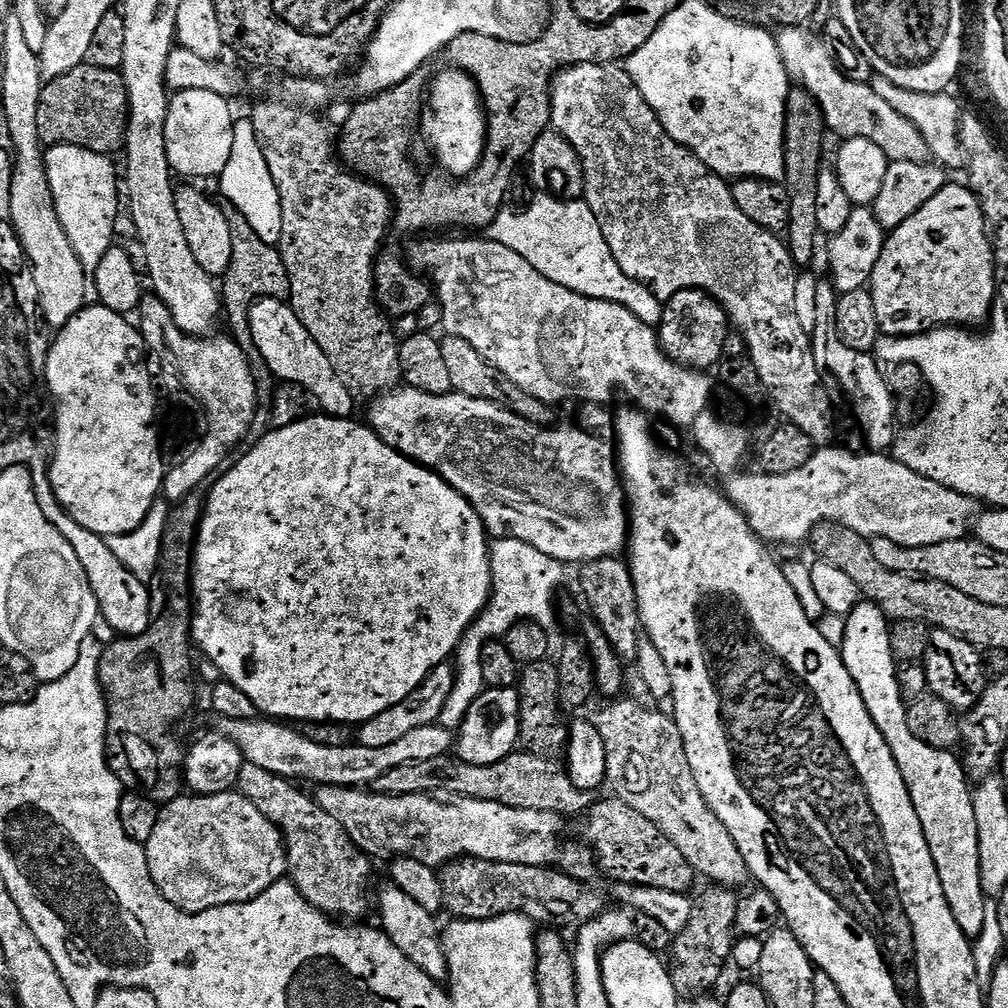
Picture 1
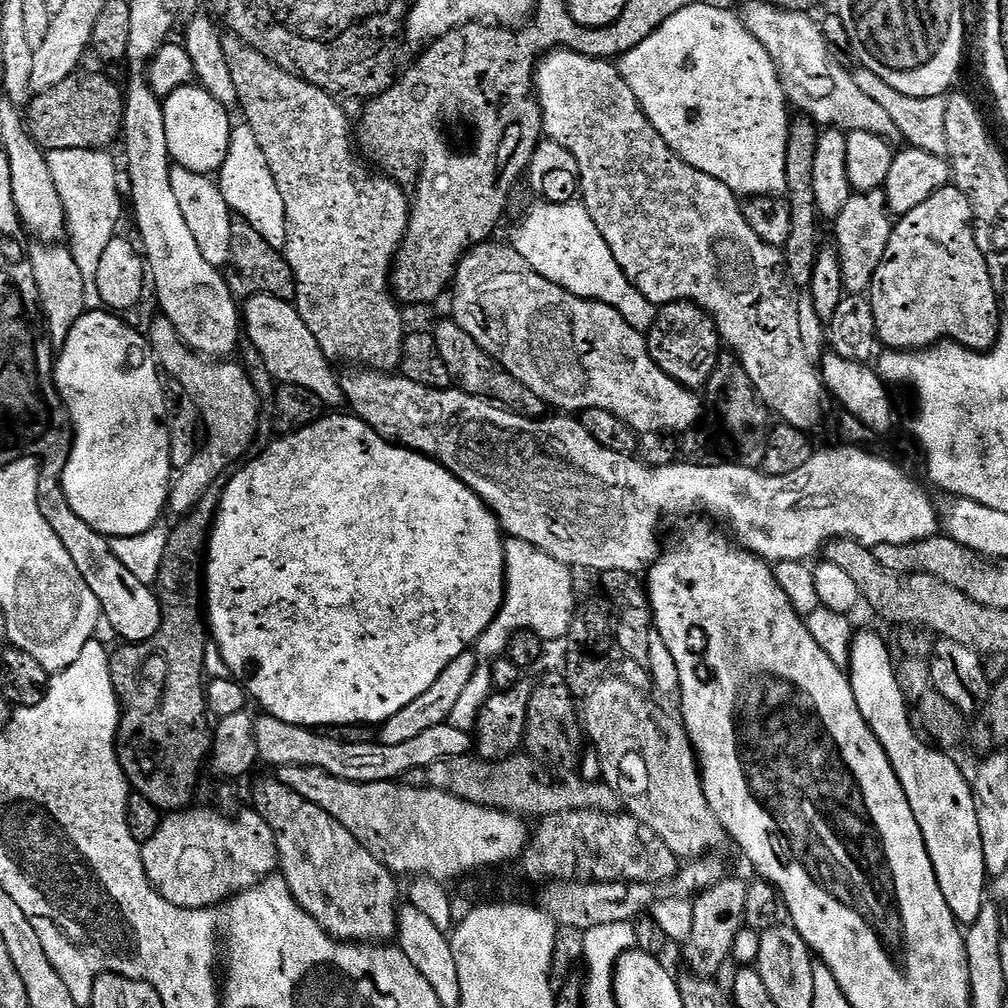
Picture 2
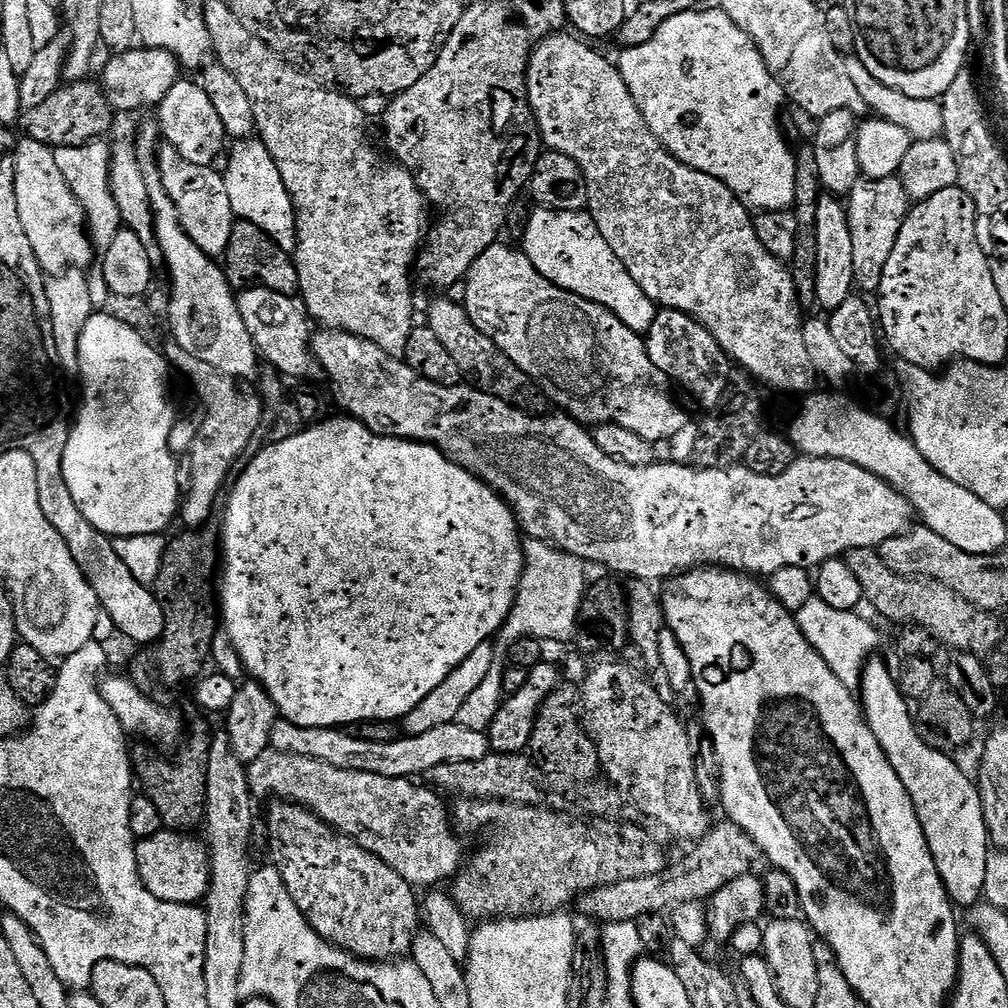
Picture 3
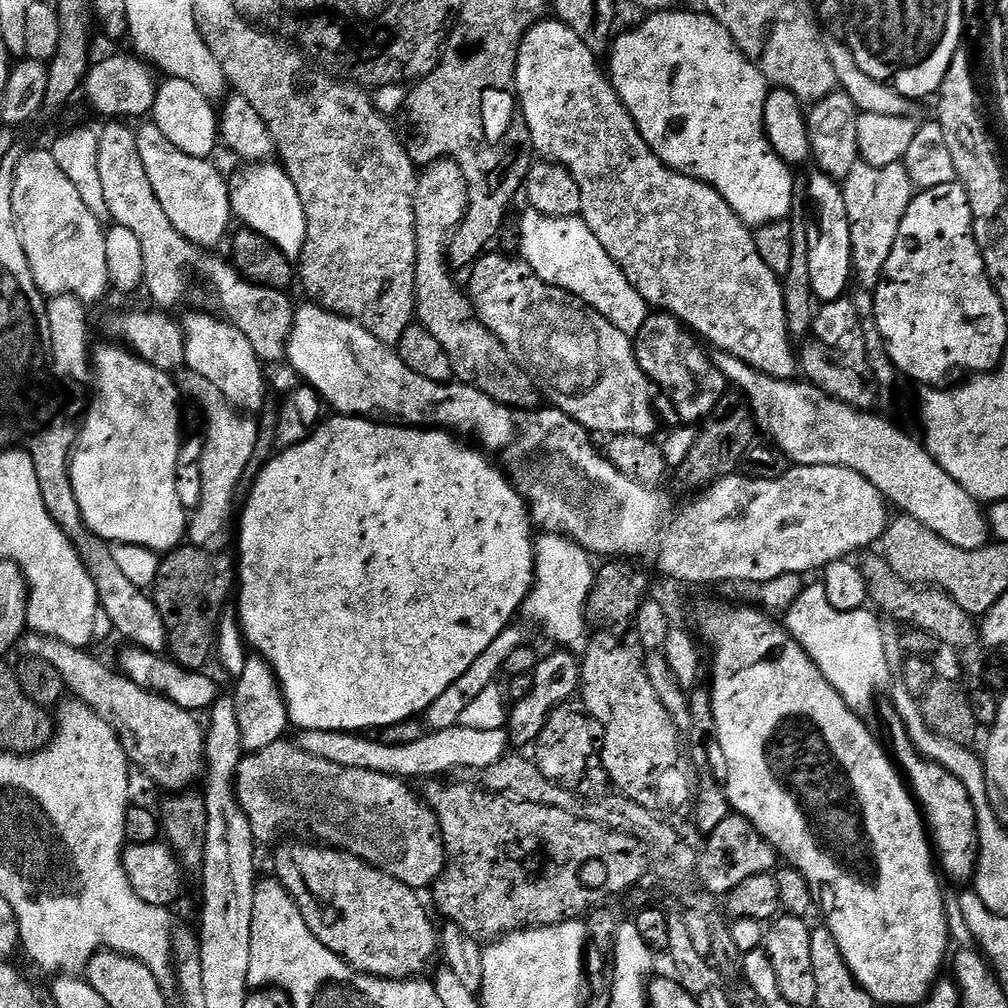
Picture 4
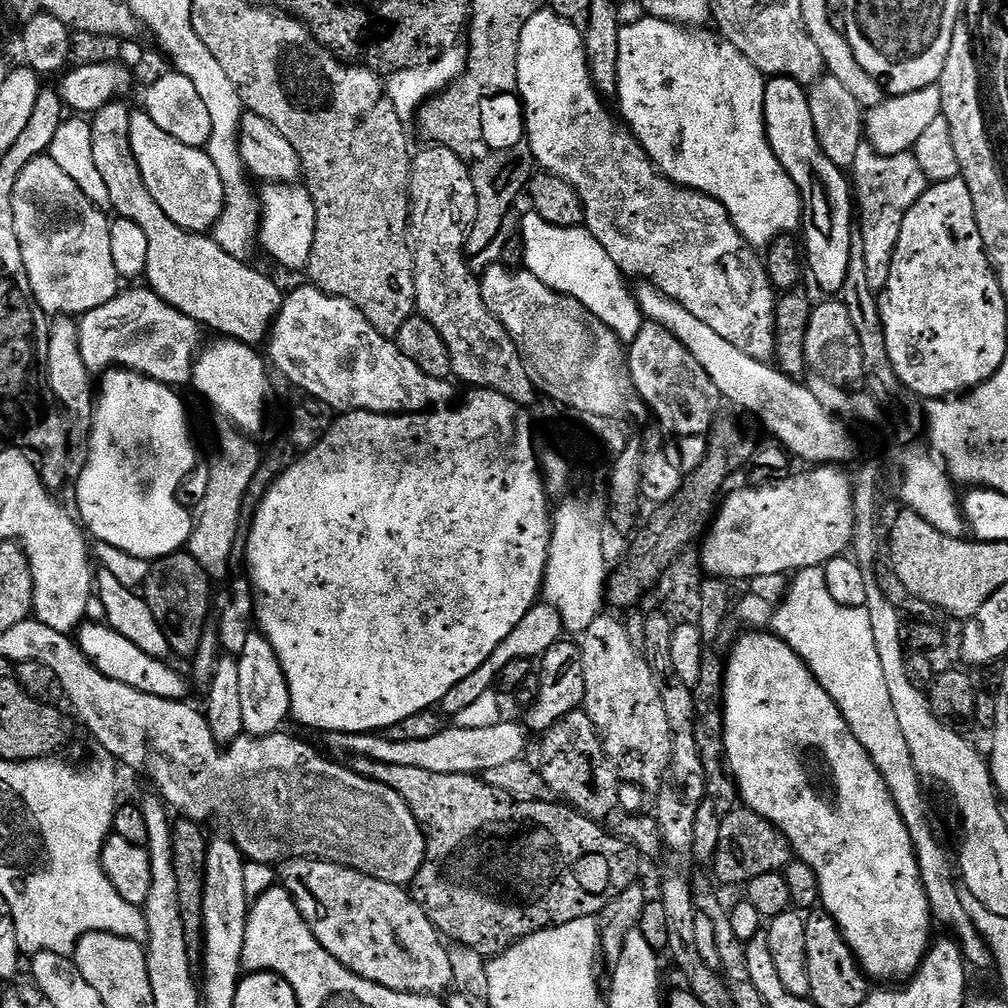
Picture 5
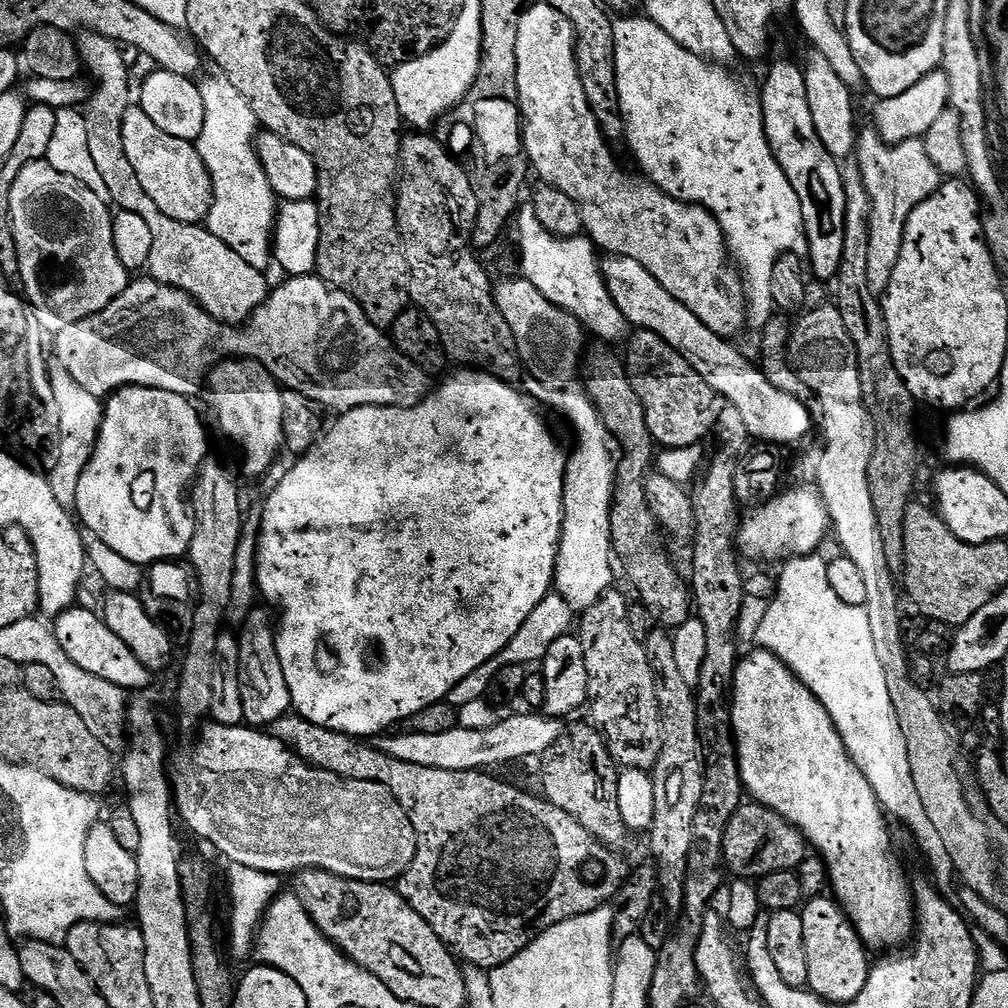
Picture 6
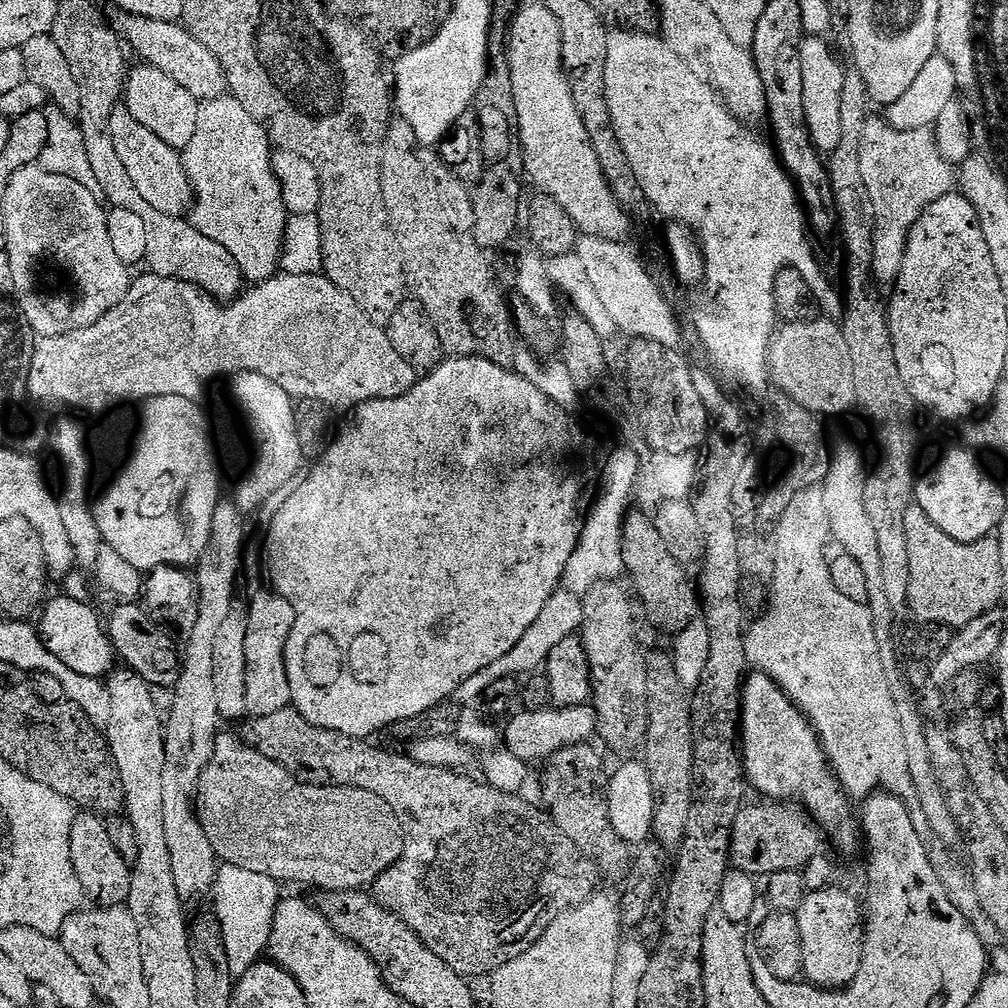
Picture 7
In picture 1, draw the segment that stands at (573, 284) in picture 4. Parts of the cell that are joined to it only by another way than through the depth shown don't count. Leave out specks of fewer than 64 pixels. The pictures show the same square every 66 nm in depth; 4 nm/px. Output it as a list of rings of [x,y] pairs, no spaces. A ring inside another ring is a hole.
[[[543,194],[537,195],[535,198],[537,200],[534,201],[525,212],[508,212],[509,210],[501,210],[494,218],[494,222],[490,225],[490,239],[494,242],[502,242],[502,246],[510,246],[510,250],[514,250],[514,254],[522,254],[522,258],[526,258],[526,262],[530,262],[530,266],[534,266],[534,270],[538,270],[538,274],[550,278],[550,282],[558,282],[558,286],[566,286],[566,290],[574,290],[586,298],[598,298],[606,302],[614,302],[618,306],[622,306],[626,310],[633,312],[642,322],[653,326],[659,325],[662,314],[664,313],[664,304],[644,284],[640,284],[637,280],[631,280],[630,277],[620,269],[618,262],[614,262],[614,254],[610,254],[610,246],[606,246],[606,238],[602,238],[602,230],[594,218],[594,210],[590,210],[588,203],[583,199],[557,200],[554,196],[546,196]]]

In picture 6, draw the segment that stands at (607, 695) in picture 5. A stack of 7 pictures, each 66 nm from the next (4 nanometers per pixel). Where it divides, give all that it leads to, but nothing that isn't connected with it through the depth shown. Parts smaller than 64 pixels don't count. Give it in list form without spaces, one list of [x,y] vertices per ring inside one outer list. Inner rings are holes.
[[[616,591],[604,592],[578,620],[578,635],[582,651],[586,653],[586,674],[590,674],[590,720],[600,729],[609,754],[621,769],[651,770],[656,767],[664,737],[654,674],[650,670],[644,640],[636,637],[636,628],[628,613],[628,600]]]

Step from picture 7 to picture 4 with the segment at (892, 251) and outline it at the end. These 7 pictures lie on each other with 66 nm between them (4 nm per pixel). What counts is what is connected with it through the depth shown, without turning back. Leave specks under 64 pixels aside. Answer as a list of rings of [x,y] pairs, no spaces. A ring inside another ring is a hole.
[[[859,160],[842,182],[846,198],[846,214],[850,218],[850,242],[852,243],[852,272],[855,283],[864,290],[874,290],[884,277],[886,258],[894,250],[894,238],[898,238],[898,226],[910,206],[914,185],[903,166],[870,166]]]

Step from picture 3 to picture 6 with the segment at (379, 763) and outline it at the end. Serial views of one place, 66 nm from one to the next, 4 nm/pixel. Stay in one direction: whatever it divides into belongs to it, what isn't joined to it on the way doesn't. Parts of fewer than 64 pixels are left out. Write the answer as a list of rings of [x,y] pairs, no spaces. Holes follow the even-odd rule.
[[[543,714],[528,715],[532,716],[504,716],[490,729],[464,729],[457,726],[454,730],[446,730],[446,734],[404,732],[400,736],[385,735],[380,738],[385,740],[377,739],[374,747],[390,758],[398,758],[414,766],[434,766],[434,770],[496,770],[492,768],[508,764],[511,760],[528,760],[531,756],[539,758],[546,750],[550,750],[550,746],[554,746],[554,742],[558,742],[562,735],[559,719]]]

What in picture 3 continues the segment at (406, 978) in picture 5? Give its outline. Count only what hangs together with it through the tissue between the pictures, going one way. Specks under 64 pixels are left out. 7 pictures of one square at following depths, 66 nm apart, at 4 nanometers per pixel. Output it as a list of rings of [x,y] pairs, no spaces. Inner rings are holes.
[[[273,799],[269,804],[272,804],[268,808],[271,863],[280,869],[282,882],[298,910],[308,920],[308,925],[329,944],[362,960],[388,962],[396,958],[392,956],[400,956],[403,952],[405,955],[411,949],[412,937],[418,928],[418,898],[412,894],[413,885],[390,870],[386,862],[322,823],[315,812],[287,800]]]

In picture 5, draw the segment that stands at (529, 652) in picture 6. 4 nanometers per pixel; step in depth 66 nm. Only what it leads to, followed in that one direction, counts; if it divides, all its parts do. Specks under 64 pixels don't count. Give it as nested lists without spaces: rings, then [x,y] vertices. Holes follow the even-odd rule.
[[[546,602],[537,603],[536,607],[531,608],[526,614],[526,618],[522,618],[522,622],[518,622],[518,626],[514,626],[514,630],[506,634],[498,650],[494,650],[494,654],[490,654],[490,658],[486,658],[486,662],[482,662],[482,666],[478,666],[478,670],[470,674],[470,678],[462,678],[462,682],[458,682],[458,686],[454,686],[450,694],[446,694],[446,698],[442,701],[443,715],[453,718],[460,710],[473,706],[483,693],[493,691],[502,670],[513,667],[517,662],[528,662],[524,660],[532,660],[535,656],[536,659],[543,657],[544,652],[550,650],[550,646],[554,646],[562,639],[563,632],[564,623],[560,621],[558,610],[554,610]]]

